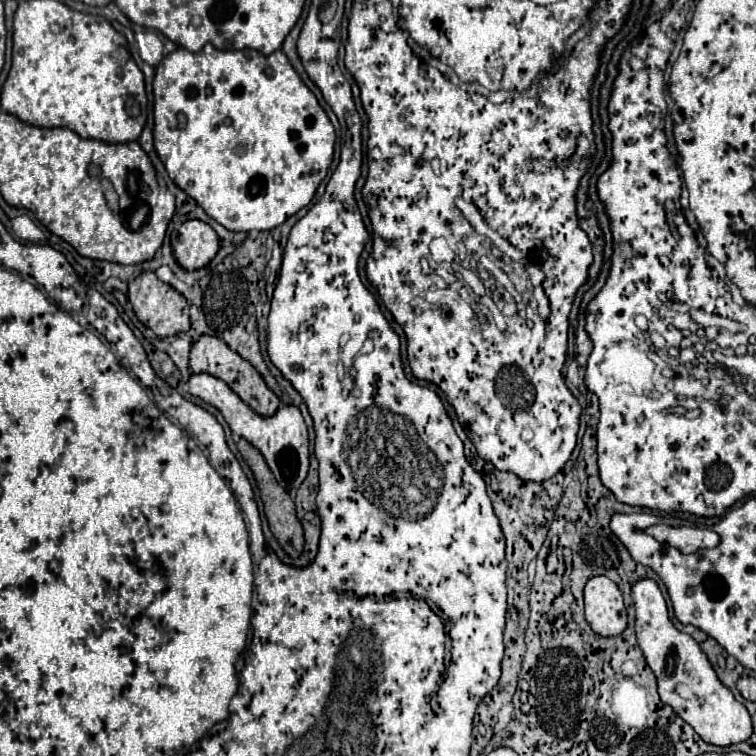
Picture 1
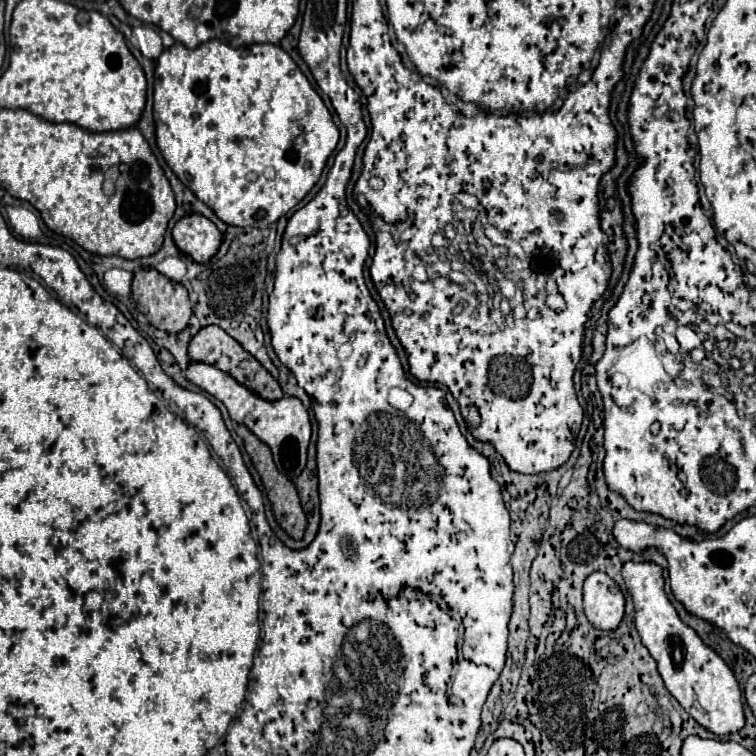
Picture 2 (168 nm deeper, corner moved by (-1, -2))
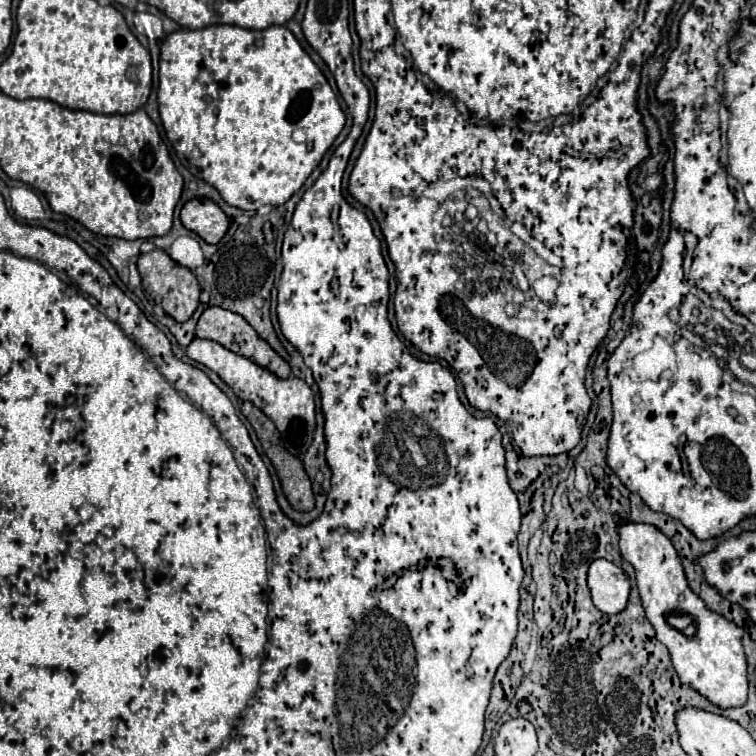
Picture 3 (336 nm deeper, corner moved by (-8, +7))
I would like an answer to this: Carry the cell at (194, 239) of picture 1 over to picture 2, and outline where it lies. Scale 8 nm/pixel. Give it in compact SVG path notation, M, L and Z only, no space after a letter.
M189 214L173 226L173 240L183 254L187 254L193 262L203 264L217 254L221 246L221 232L205 216Z

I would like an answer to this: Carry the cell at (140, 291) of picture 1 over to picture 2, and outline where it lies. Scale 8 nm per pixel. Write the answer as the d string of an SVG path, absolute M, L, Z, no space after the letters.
M145 268L133 274L133 300L137 302L137 310L147 318L149 324L163 332L181 332L193 314L193 306L189 300L187 290L179 282L171 282L169 278L161 276L153 268Z

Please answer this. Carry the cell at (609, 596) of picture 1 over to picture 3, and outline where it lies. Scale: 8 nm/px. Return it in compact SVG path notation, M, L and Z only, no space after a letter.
M596 559L588 567L588 587L592 593L592 603L606 615L616 615L624 611L630 583L628 575L608 559Z

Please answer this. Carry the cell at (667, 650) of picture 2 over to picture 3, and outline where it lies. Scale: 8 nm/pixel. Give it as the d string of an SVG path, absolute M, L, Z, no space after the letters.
M620 519L620 553L636 571L638 591L646 617L656 629L670 655L682 683L706 695L718 707L740 707L748 695L746 655L742 649L744 629L710 611L704 601L688 587L682 561L672 541L654 525Z

